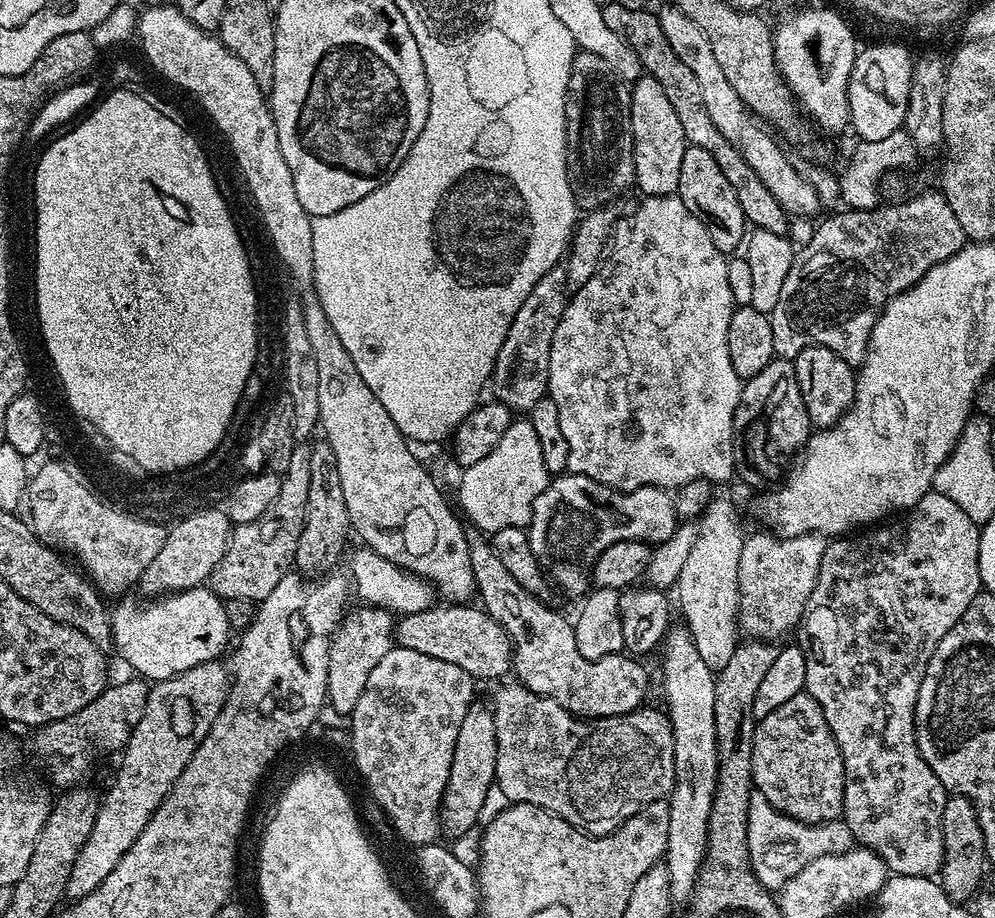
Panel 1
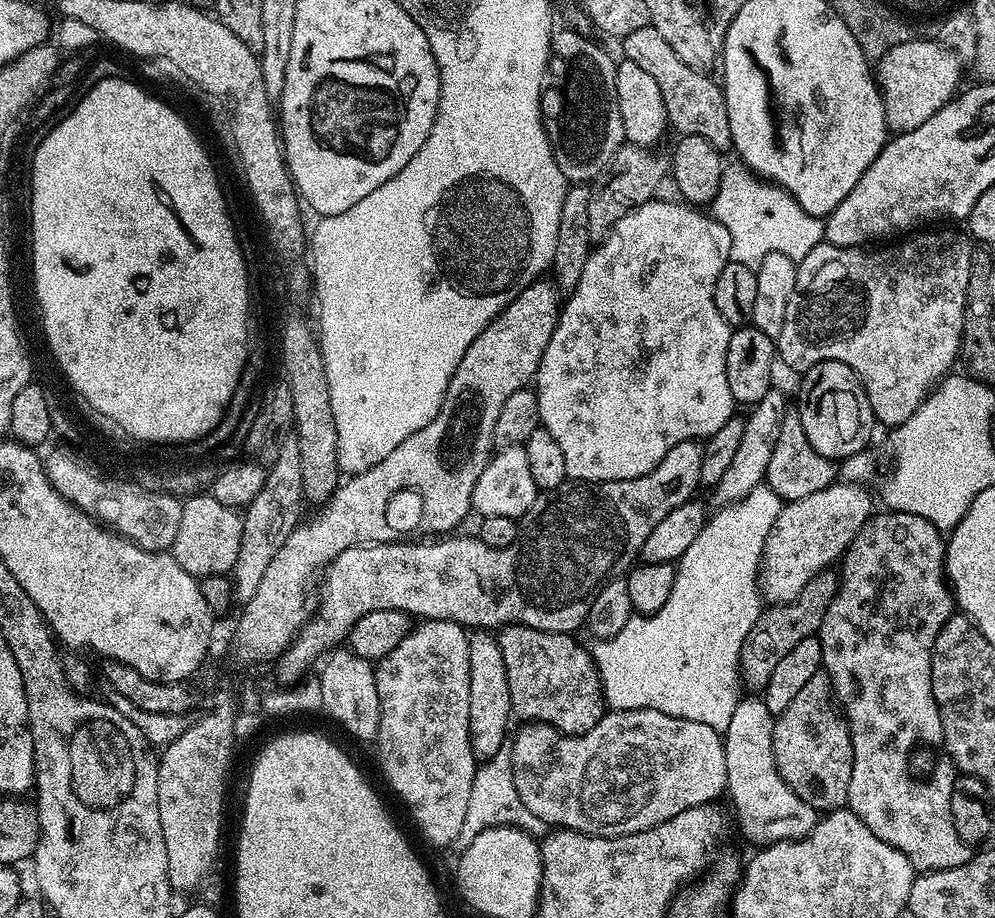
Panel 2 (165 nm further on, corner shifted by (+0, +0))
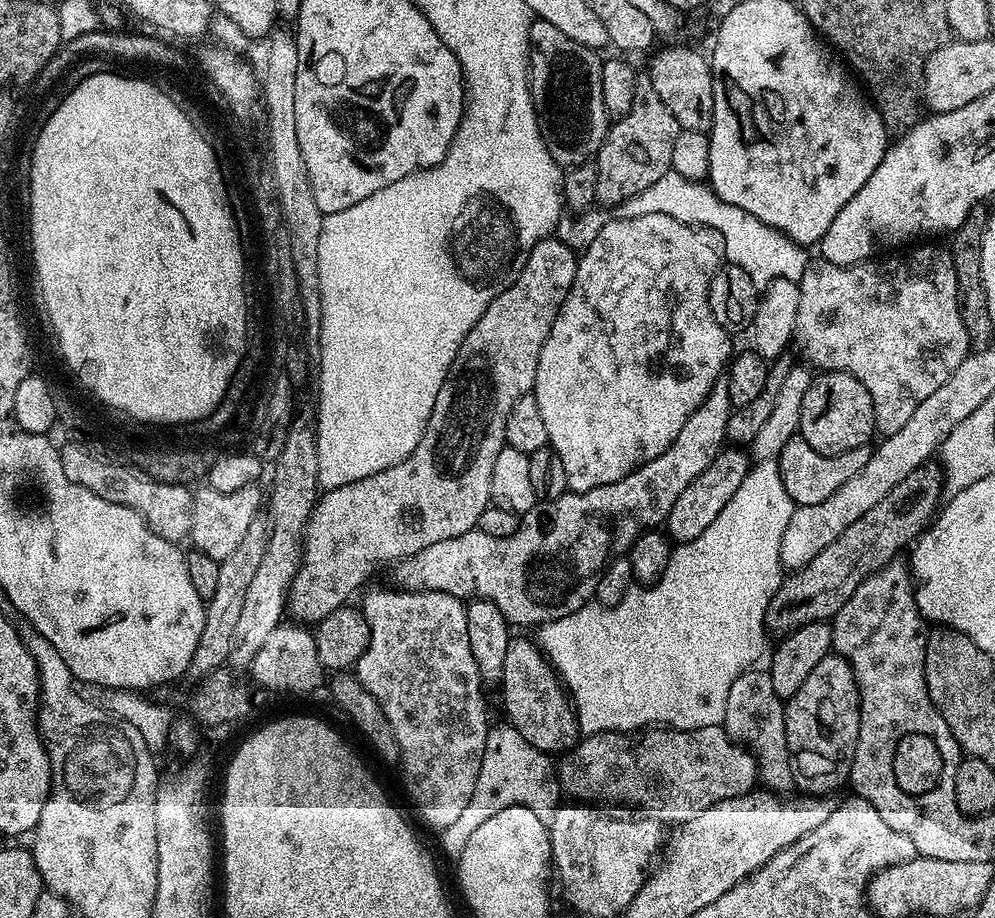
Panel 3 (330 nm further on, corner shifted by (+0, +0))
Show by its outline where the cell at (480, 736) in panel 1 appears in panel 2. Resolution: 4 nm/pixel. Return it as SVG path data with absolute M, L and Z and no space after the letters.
M488 630L468 632L470 650L470 746L477 761L488 760L506 744L508 719L514 713L510 702L510 682L506 678L506 662L502 662L499 639Z

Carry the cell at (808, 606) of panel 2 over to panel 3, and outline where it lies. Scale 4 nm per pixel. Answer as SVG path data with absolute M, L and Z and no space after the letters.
M926 463L902 478L878 506L866 510L858 522L846 526L846 530L842 530L842 534L838 534L838 538L834 538L834 542L830 542L830 546L826 546L826 550L818 553L806 567L785 575L778 594L772 596L769 604L766 622L773 633L787 634L804 624L831 621L838 610L846 606L850 594L854 594L862 581L893 563L904 547L907 549L924 535L941 507L940 491L943 493L946 488L945 473L934 465Z

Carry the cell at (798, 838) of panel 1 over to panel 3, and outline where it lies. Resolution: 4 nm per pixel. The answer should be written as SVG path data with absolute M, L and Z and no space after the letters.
M749 670L744 672L730 686L730 695L726 697L726 714L723 730L731 740L745 749L754 750L758 757L758 772L765 789L776 794L784 794L793 787L792 767L788 761L786 746L786 722L784 721L785 701L774 694L774 682L767 671Z

